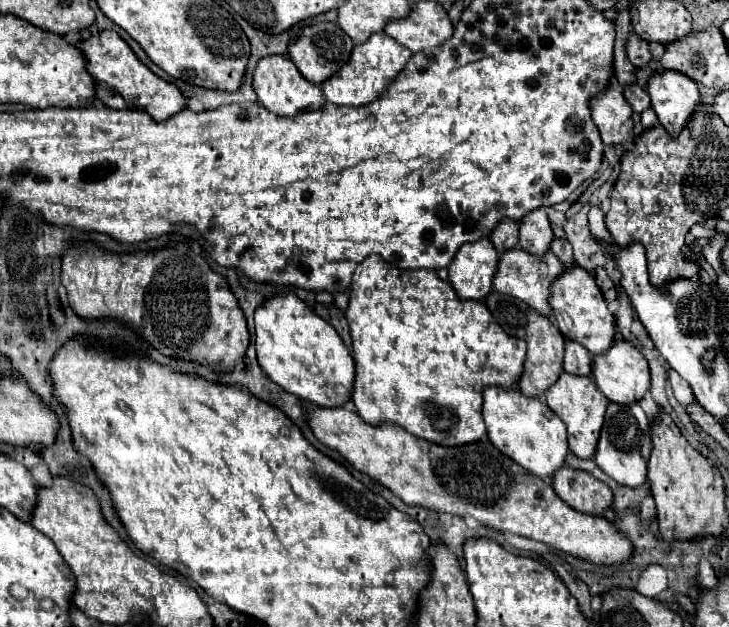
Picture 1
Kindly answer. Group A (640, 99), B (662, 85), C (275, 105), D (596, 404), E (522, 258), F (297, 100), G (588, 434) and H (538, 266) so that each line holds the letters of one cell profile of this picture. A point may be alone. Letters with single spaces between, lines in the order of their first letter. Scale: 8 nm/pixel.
A
B
C F
D G
E H

